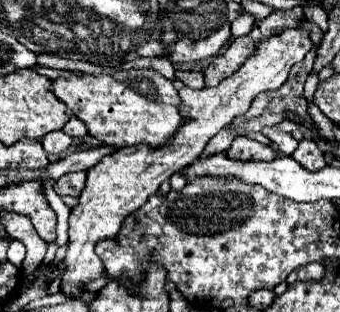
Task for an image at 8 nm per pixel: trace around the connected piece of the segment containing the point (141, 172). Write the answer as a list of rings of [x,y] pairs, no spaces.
[[[303,21],[259,41],[245,63],[217,87],[183,87],[179,91],[179,113],[187,117],[187,123],[183,123],[183,127],[175,133],[175,143],[171,143],[171,147],[163,147],[163,151],[151,151],[151,147],[143,147],[143,143],[139,143],[139,147],[123,147],[113,155],[103,157],[101,163],[87,173],[87,183],[79,195],[79,205],[71,209],[69,215],[69,245],[65,257],[67,271],[61,281],[61,291],[77,295],[81,293],[81,281],[93,281],[101,277],[103,263],[95,253],[95,243],[101,239],[113,239],[129,213],[139,209],[153,193],[157,193],[159,185],[165,179],[187,167],[187,163],[195,161],[203,153],[209,139],[217,135],[225,125],[229,125],[237,115],[243,115],[261,91],[279,89],[287,81],[289,69],[299,63],[309,51],[311,37],[309,31],[303,29]]]

